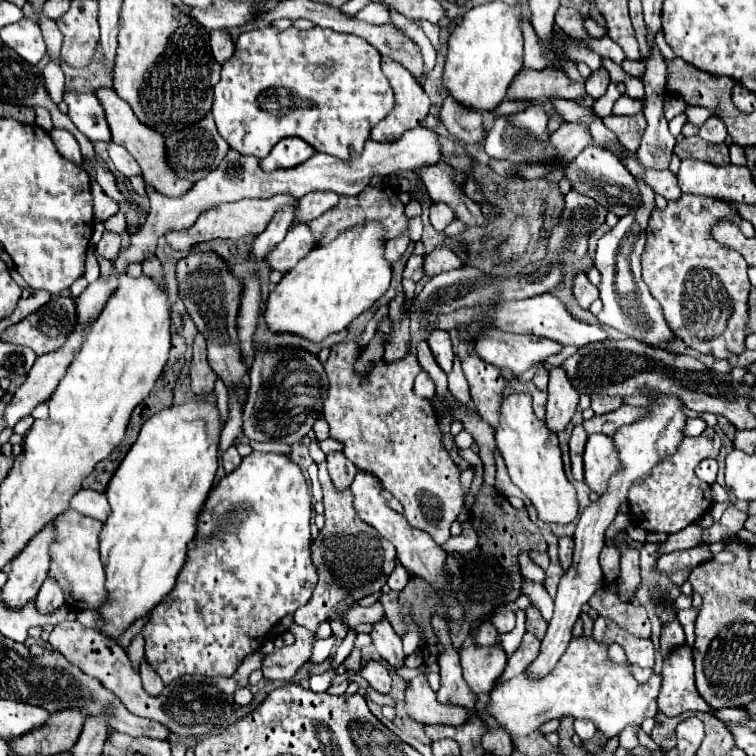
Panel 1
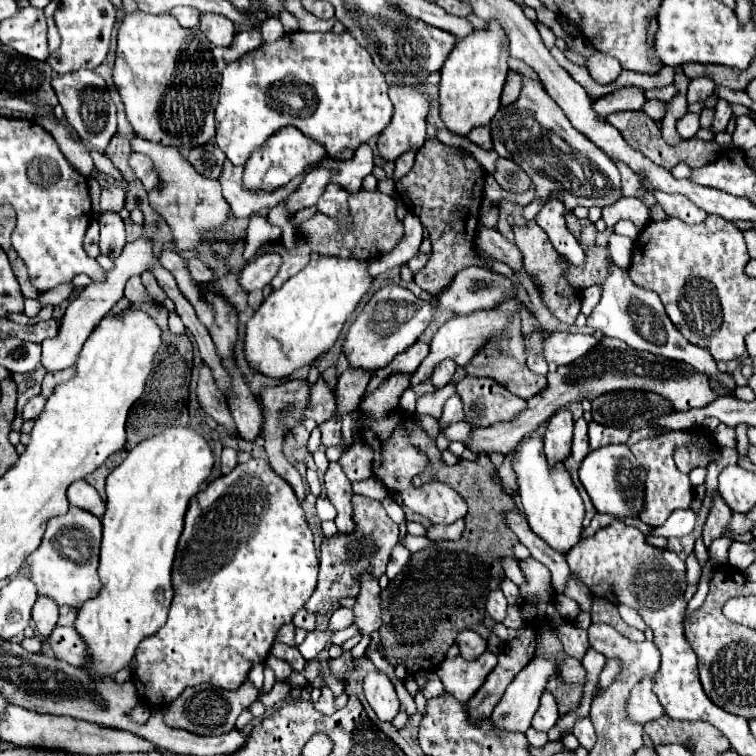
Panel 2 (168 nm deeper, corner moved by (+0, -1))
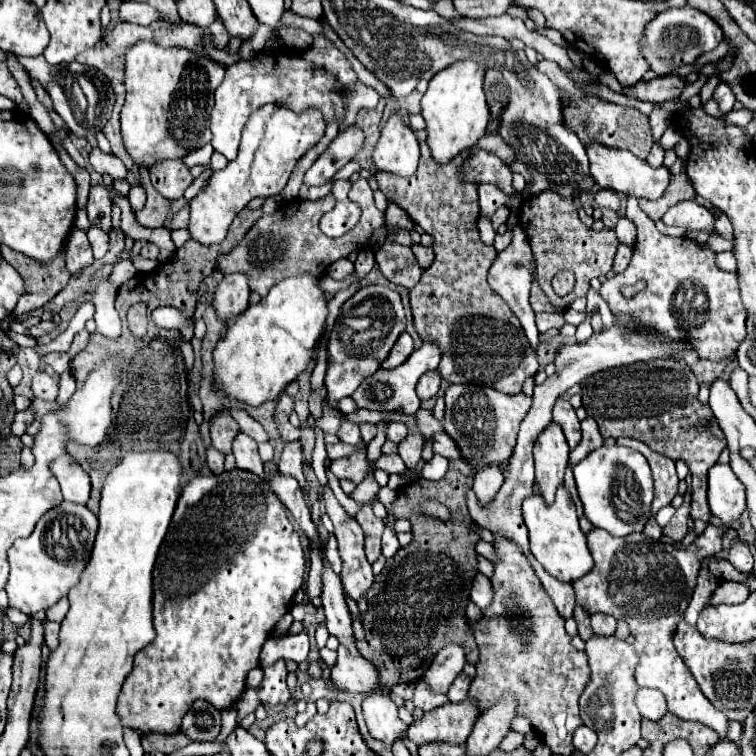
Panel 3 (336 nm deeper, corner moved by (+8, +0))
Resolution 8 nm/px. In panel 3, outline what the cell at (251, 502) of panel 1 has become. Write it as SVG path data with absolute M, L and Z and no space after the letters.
M240 469L224 471L222 475L190 479L182 489L182 495L178 499L178 505L176 505L176 511L174 511L174 517L170 523L170 535L164 537L164 543L160 545L158 559L154 565L154 573L152 573L152 589L154 589L152 591L152 619L154 621L152 623L156 629L156 639L148 647L144 647L144 651L136 653L132 675L128 675L128 679L122 685L122 691L118 697L118 707L116 707L122 727L128 727L128 729L136 731L138 735L148 735L148 733L174 735L180 731L182 717L186 715L190 705L198 699L212 703L216 709L228 709L228 707L236 705L246 689L248 671L258 667L258 655L260 655L262 645L272 637L274 627L280 621L280 617L292 609L292 597L302 585L302 575L304 575L304 551L300 545L300 537L298 537L294 525L288 521L284 505L268 489L266 481L256 479L252 473L240 471Z

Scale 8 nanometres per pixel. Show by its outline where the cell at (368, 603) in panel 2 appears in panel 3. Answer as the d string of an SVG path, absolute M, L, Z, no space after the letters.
M326 487L322 493L322 501L326 507L328 517L334 523L334 535L338 539L338 551L344 563L342 569L342 585L344 593L350 595L354 601L364 597L372 585L372 567L364 555L364 533L362 527L352 519L338 499L334 497L332 489Z

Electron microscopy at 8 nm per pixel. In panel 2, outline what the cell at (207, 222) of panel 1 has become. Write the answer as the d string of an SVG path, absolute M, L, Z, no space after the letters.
M136 134L132 136L130 146L134 152L146 154L160 174L160 186L149 192L148 198L151 207L168 222L178 250L192 250L204 242L204 236L208 232L224 228L230 216L230 204L224 200L220 192L218 180L200 176L192 168L192 164L188 164L188 160L178 152L178 148L162 146L158 142L148 142Z

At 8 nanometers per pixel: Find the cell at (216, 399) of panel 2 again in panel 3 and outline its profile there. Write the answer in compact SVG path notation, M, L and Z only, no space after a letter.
M222 411L218 417L210 421L210 433L212 433L212 447L228 455L232 451L232 441L240 433L238 423L228 415L228 411Z

